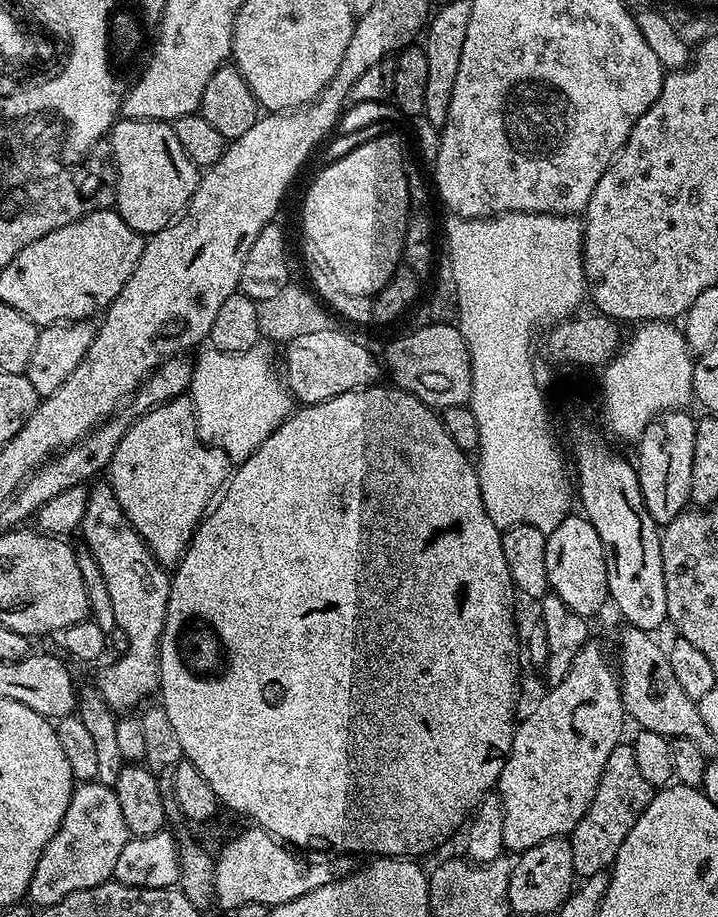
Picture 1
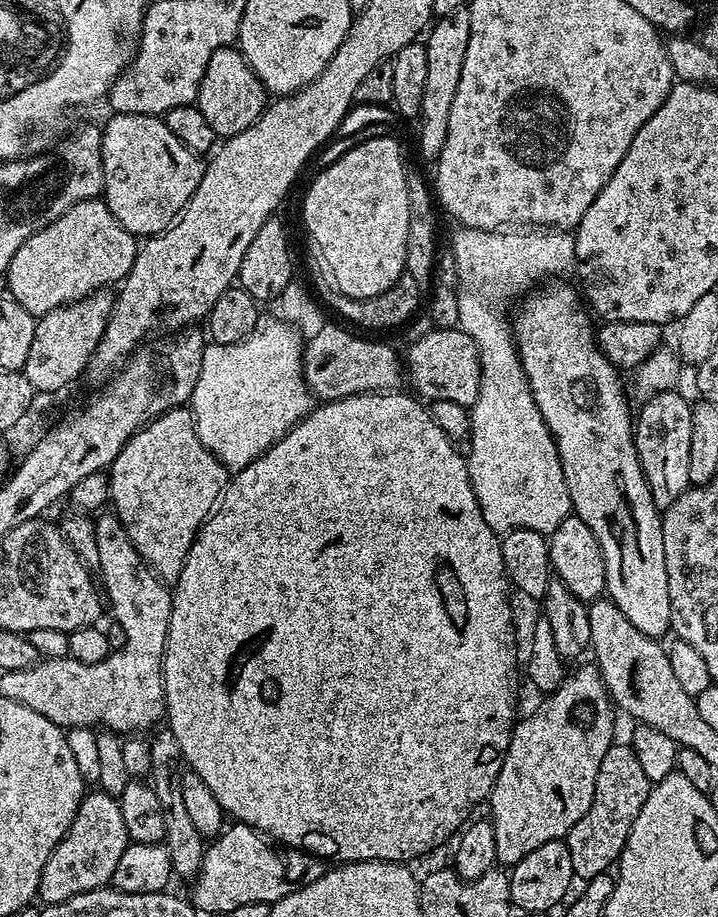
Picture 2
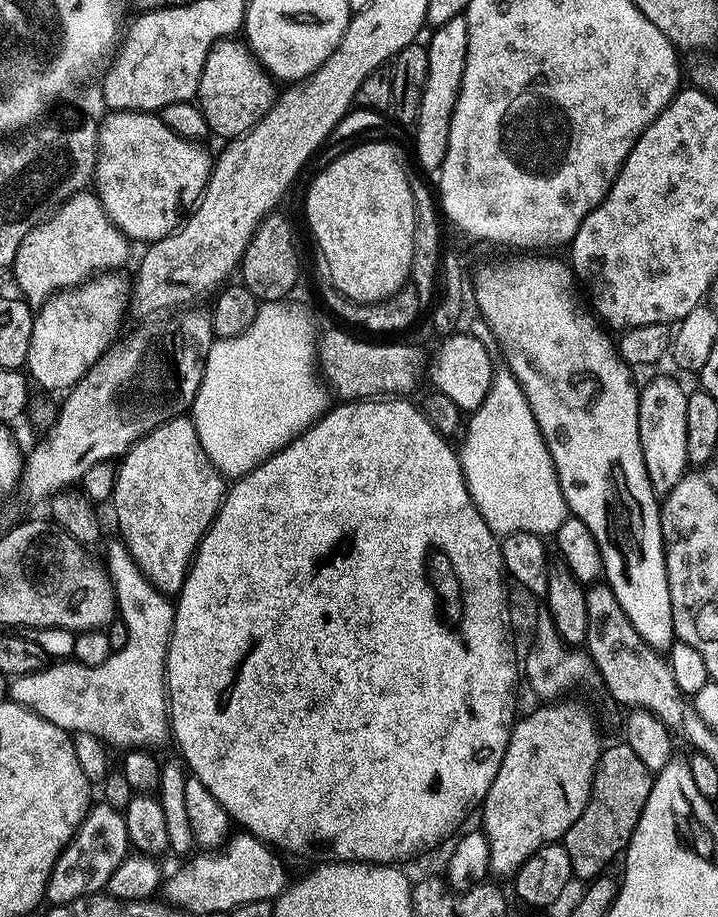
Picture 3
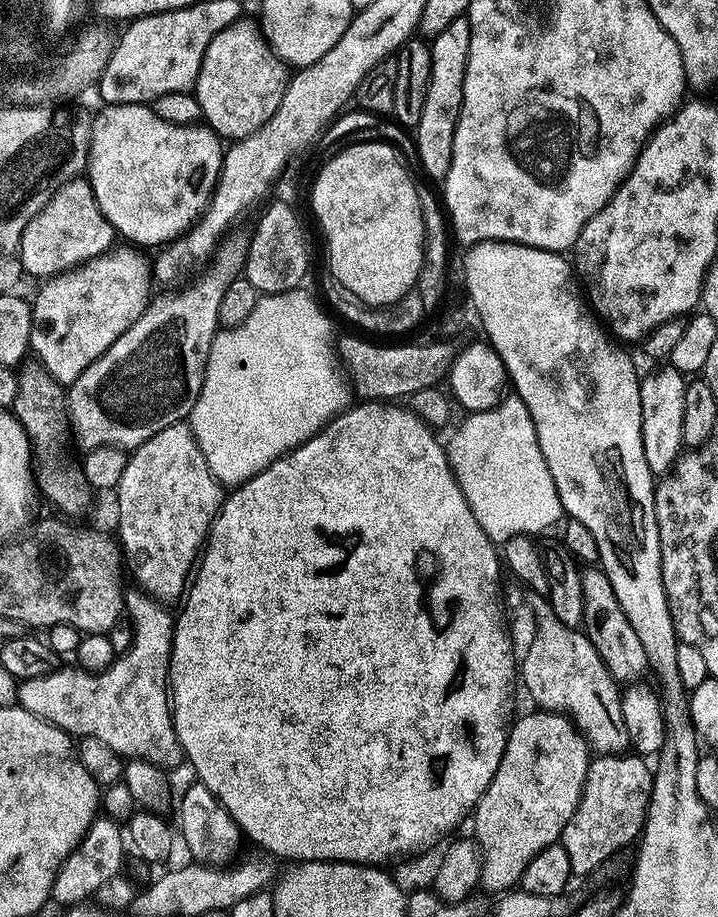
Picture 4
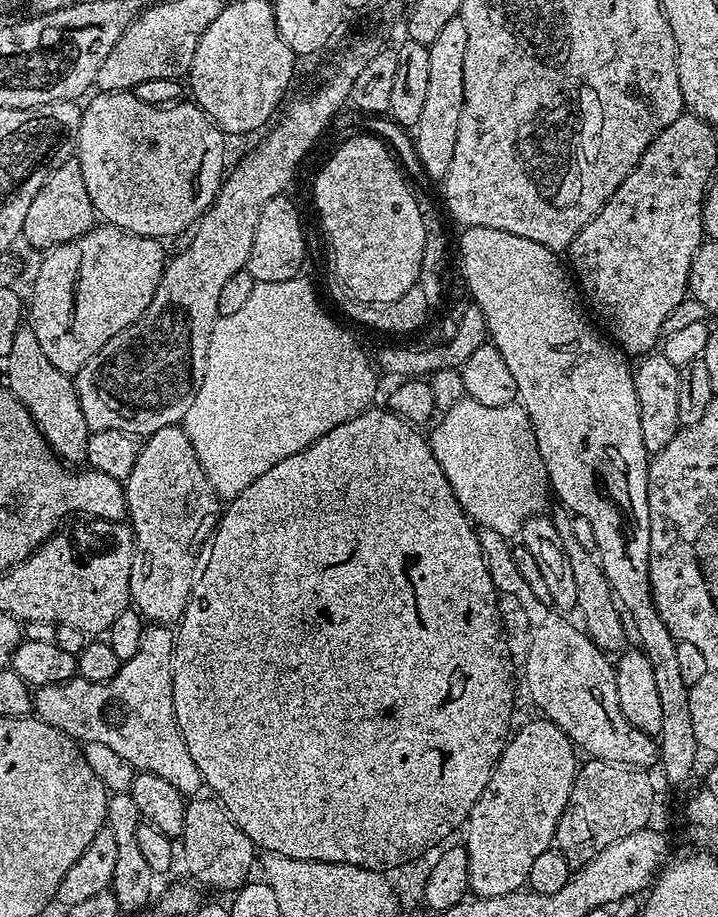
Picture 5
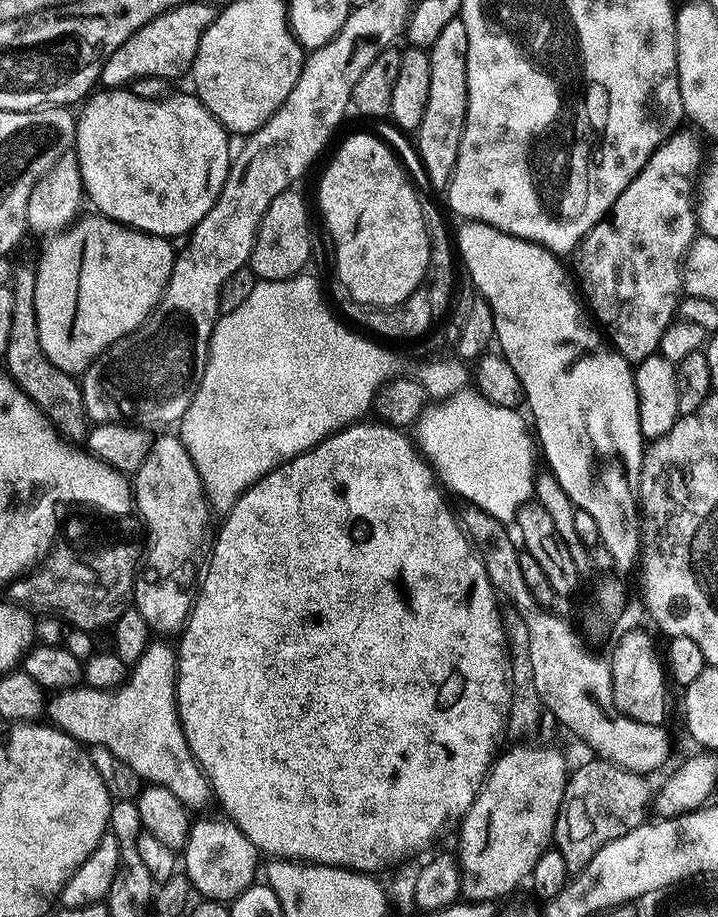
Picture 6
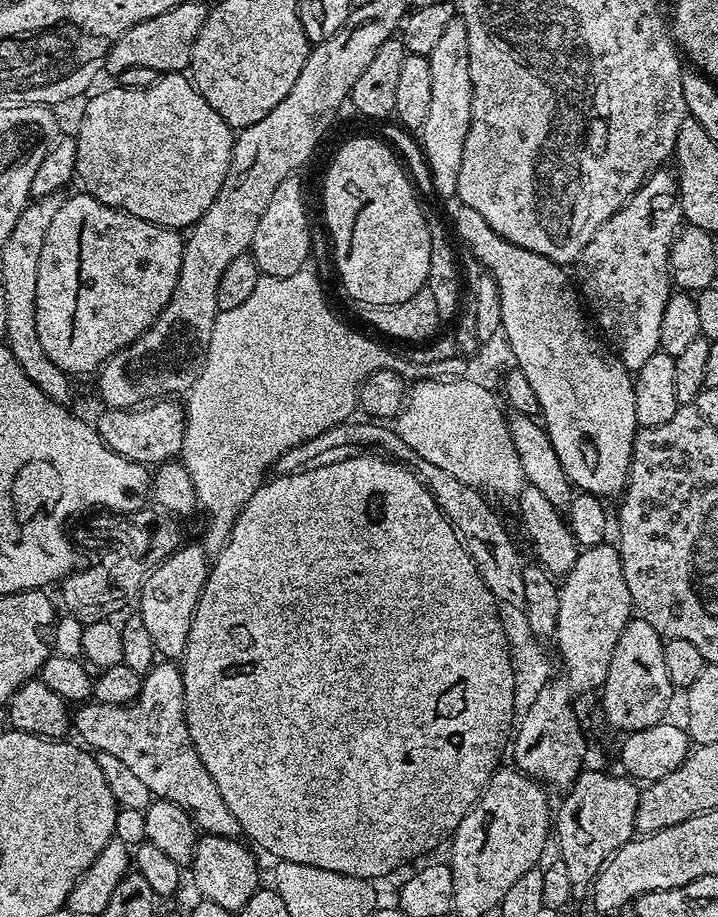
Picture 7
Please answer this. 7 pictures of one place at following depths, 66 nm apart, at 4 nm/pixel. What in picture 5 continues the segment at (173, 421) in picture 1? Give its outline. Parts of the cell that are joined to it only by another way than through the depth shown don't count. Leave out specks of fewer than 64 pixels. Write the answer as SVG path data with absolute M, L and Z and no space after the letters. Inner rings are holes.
M171 424L143 441L134 470L126 481L126 516L130 521L138 557L130 574L131 603L145 621L156 626L179 625L202 568L202 553L213 535L221 512L221 501L210 486L183 427Z

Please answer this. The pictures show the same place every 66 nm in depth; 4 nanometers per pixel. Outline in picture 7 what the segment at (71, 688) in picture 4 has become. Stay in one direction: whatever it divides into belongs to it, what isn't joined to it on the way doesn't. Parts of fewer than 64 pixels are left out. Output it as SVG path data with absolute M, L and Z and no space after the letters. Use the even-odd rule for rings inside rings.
M175 663L153 664L152 669L143 677L140 692L128 704L85 702L79 705L74 712L74 732L81 736L79 739L89 749L114 754L114 758L126 762L126 767L152 791L155 799L174 802L174 806L182 806L182 810L186 810L186 814L196 823L201 833L233 838L241 835L238 818L230 814L230 806L226 806L222 794L218 794L218 786L214 778L210 778L210 770L202 766L198 750L194 750L194 742L190 742L190 730L186 726L184 713L184 674Z

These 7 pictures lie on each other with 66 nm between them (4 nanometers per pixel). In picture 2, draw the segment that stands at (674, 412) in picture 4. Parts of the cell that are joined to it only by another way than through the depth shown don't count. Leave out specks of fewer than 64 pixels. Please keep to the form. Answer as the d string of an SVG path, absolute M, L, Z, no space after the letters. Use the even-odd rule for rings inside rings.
M677 390L654 392L634 416L636 453L642 466L642 474L648 483L656 507L668 508L689 488L690 474L690 414L692 404Z

